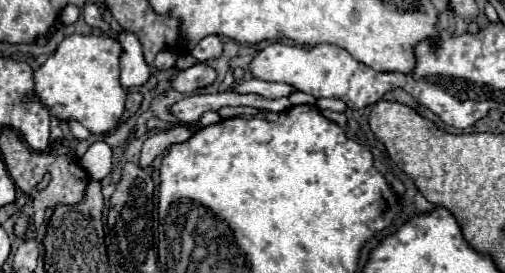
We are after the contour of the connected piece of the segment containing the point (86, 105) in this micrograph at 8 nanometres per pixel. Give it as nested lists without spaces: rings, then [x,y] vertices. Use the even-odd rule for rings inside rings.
[[[71,34],[53,56],[35,72],[35,92],[47,110],[61,118],[79,120],[91,134],[103,134],[117,126],[123,106],[125,88],[119,84],[119,56],[123,48],[117,38],[107,34]]]

